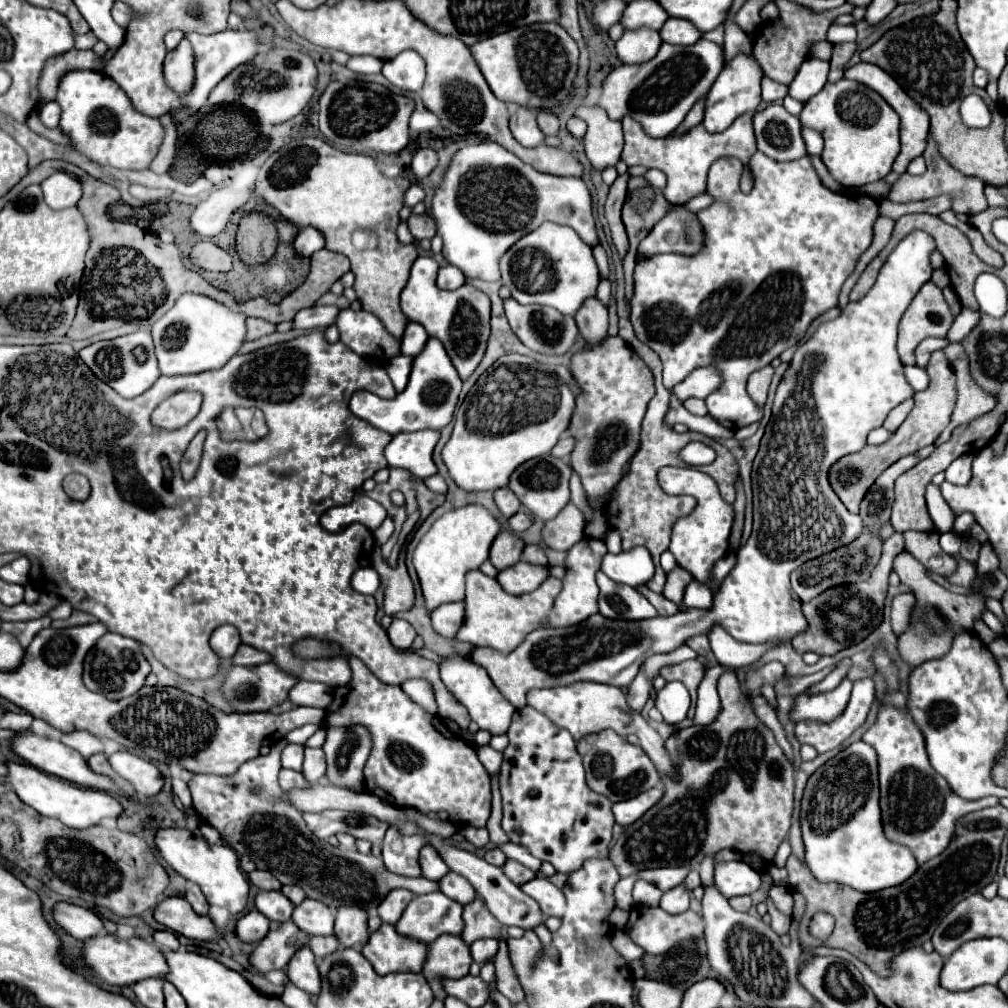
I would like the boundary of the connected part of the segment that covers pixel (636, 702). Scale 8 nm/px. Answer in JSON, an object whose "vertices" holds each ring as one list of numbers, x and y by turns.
{"vertices":[[640,671,640,673,636,675,636,679,632,681,632,685,628,687,628,695,626,695,628,705,630,705,630,709,632,709,634,713,640,713,640,711,642,711,642,707,644,707,648,695,650,695,650,693,648,693,650,689,652,689,652,681,646,681,644,673]]}

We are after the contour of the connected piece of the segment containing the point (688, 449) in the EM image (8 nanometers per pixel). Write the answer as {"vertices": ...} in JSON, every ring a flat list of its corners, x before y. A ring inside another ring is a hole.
{"vertices":[[692,441,679,452,679,457,686,464,696,467,712,463,716,458,716,453,710,446,700,441]]}

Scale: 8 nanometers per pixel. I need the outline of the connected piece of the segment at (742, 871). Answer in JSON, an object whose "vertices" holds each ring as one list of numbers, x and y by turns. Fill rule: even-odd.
{"vertices":[[744,861,720,863,714,867,714,885,728,899,736,895,750,895,760,887,760,873]]}

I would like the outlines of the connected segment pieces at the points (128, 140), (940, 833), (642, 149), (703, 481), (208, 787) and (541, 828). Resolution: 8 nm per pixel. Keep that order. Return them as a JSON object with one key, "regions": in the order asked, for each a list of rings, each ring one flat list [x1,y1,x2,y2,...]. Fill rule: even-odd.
{"regions":[[[68,71,58,83,56,103,62,109,60,129,72,141,72,147,98,163,112,169,146,169,164,137,158,119,138,113,128,95,102,71]],[[882,705,876,723,862,737,878,753,880,765,880,809,884,835,908,847,918,865,940,855,954,837,954,825,962,815,980,811,998,803,996,797,984,797,978,801,964,801,954,795,946,779,942,779,930,765,922,733,910,719,908,711,898,711,890,705]],[[742,115,722,133,708,133,702,125,696,125,682,137,652,139,630,117,622,119,622,129,624,129,622,161,628,167,642,165,646,169,660,169,668,179,666,189,664,189,664,197,674,205,684,205,688,199,706,191,708,169,718,157,730,155,730,157,740,159,742,163,748,163,748,159,756,153,756,139,754,139,754,131,752,131,752,115]],[[662,467,658,471,658,483,670,495,692,495,692,497,696,497,696,501,698,501,696,509,688,517,678,519,674,523,672,541,670,541,668,549,676,557,678,565,688,569,694,575,694,579,708,581,712,565,720,557,724,557,724,553,728,549,728,535,730,535,732,519,734,519,732,505,728,505,720,497,718,487,710,475,706,475,698,469,692,469,692,467]],[[284,741,276,743,266,757,246,761,234,775,194,775,188,781,192,805,202,819,216,827,222,839,238,853,256,863,256,869,270,871,282,885,298,885,308,899,326,903,328,907,356,905,370,911,382,903,392,889,414,887,412,893,424,895,438,891,438,881,424,877,402,877,390,873,380,857,362,855,358,851,342,851,328,841,318,839,304,823,302,813,288,803,282,803,278,785,280,751],[250,787,262,787,262,795,250,795]],[[524,705,522,709,514,711,506,735,510,739,510,745,504,749,500,791,504,805,502,829,508,835,510,843,526,847,540,861,552,863,558,873,566,875,582,867,588,859,606,859,610,853,608,845,614,827,612,803,606,797,590,791,590,787,586,785,582,759,576,751,576,741,572,739,572,735,566,729,554,725,546,715,542,715,530,705]]]}

